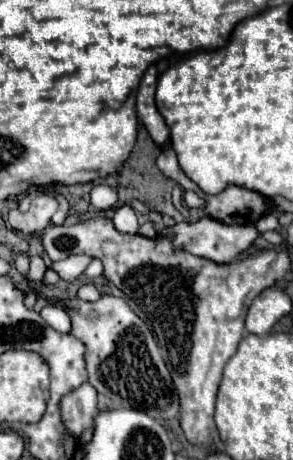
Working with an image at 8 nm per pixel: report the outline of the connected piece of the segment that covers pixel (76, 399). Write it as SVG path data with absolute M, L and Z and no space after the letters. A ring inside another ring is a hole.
M87 382L61 398L61 416L73 436L81 436L83 430L91 428L97 412L97 390Z

